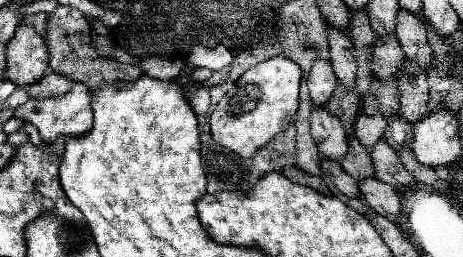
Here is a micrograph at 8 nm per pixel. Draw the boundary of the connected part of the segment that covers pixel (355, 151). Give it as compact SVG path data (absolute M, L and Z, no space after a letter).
M356 137L348 139L348 153L340 159L340 165L354 179L364 179L366 175L374 175L370 153L368 153L368 149Z

